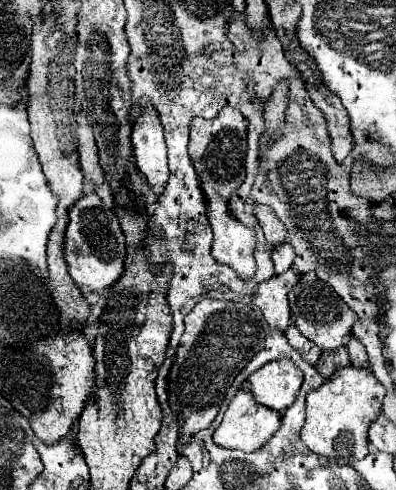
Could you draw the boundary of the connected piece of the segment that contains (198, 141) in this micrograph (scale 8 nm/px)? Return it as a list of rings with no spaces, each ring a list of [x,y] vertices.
[[[224,107],[214,119],[194,117],[190,123],[190,143],[188,143],[190,159],[194,163],[194,169],[202,183],[202,191],[208,201],[208,219],[214,233],[212,257],[218,263],[232,267],[240,279],[252,279],[252,275],[256,273],[256,261],[254,261],[256,231],[244,227],[228,211],[228,199],[238,191],[238,185],[246,177],[244,171],[246,127],[248,121],[238,109]]]

